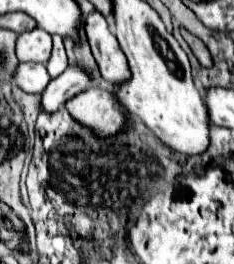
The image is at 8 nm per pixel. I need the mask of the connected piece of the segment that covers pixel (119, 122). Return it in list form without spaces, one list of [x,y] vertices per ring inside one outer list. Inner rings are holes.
[[[101,87],[77,93],[67,101],[65,107],[77,121],[83,121],[83,125],[91,127],[99,137],[121,131],[125,123],[123,107],[115,105],[111,93]]]

